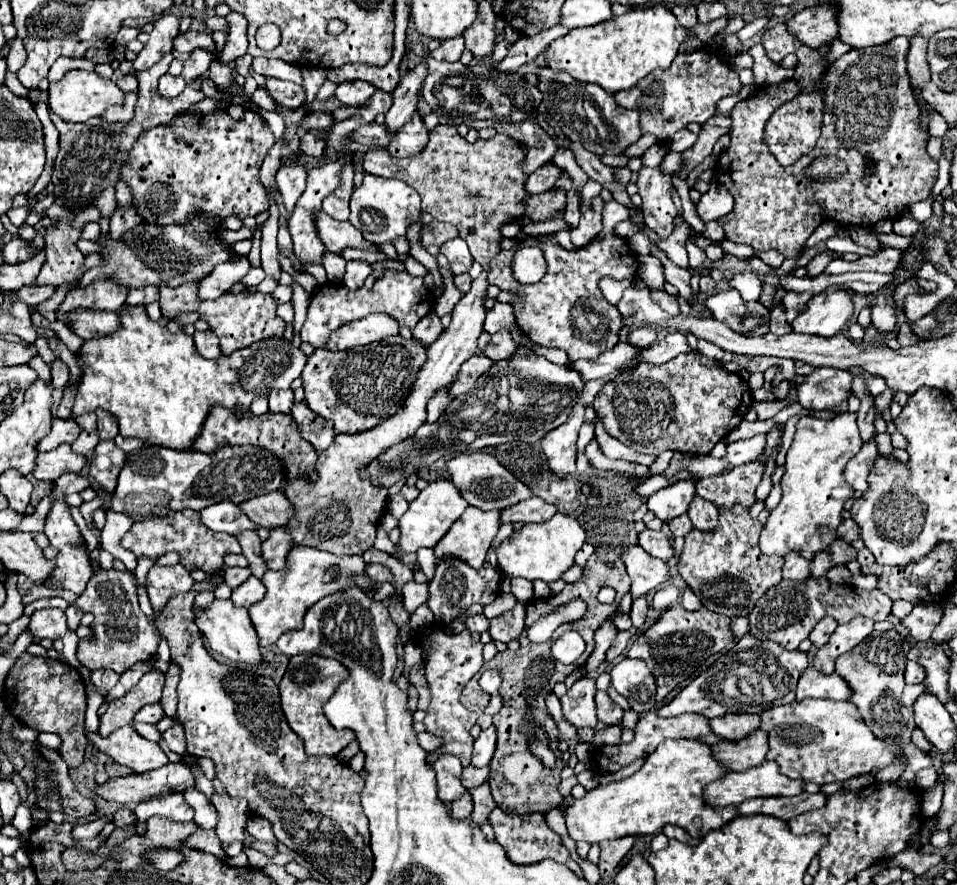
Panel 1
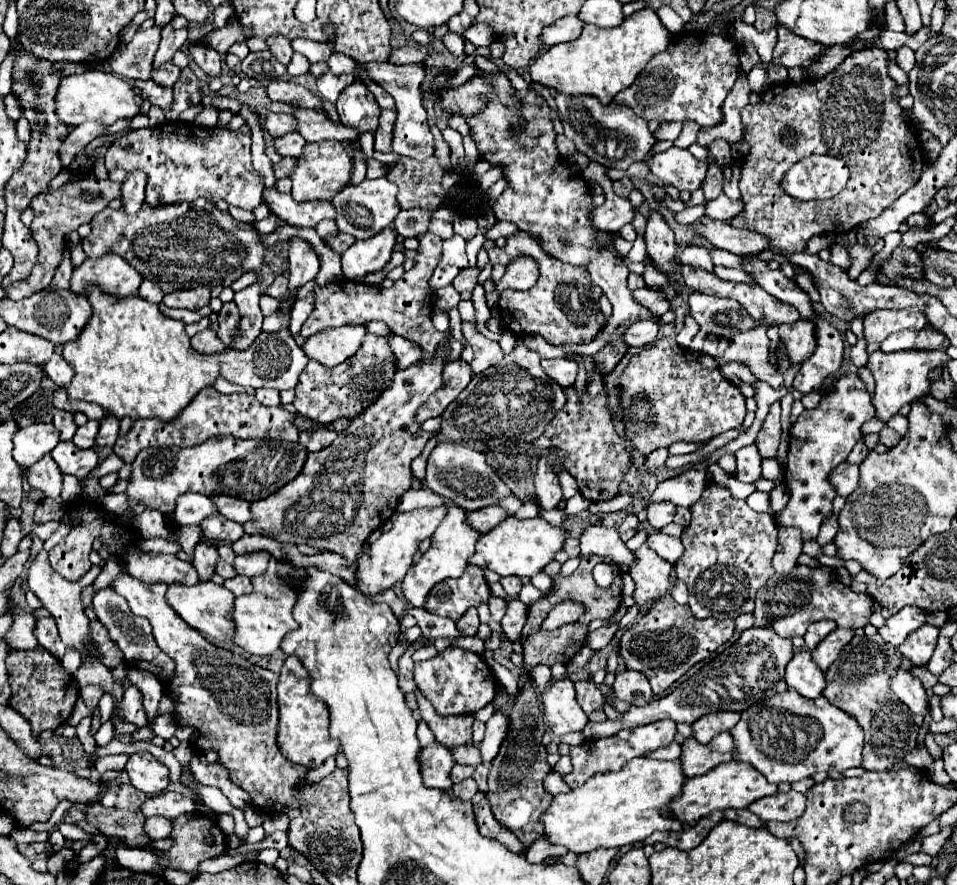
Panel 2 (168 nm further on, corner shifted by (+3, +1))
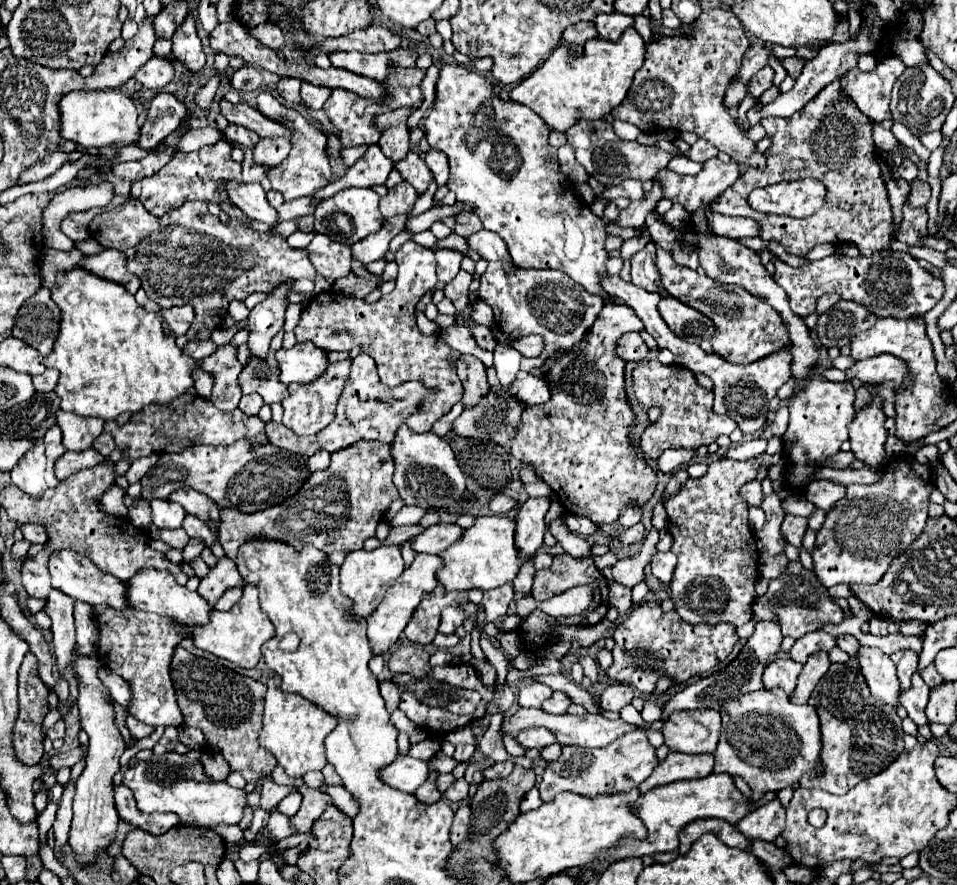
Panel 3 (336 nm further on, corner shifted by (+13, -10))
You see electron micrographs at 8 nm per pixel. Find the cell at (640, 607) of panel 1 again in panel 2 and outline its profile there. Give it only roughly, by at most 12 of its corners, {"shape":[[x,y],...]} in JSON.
{"shape":[[646,545],[630,569],[644,607],[668,593],[672,565]]}

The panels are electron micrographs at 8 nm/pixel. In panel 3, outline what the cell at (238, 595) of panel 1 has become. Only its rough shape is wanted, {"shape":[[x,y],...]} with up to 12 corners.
{"shape":[[230,588],[222,594],[216,610],[230,610],[240,600],[242,588]]}

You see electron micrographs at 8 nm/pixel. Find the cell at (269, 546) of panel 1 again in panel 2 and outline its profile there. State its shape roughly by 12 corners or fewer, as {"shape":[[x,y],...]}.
{"shape":[[268,551],[238,555],[238,575],[264,575],[270,561]]}

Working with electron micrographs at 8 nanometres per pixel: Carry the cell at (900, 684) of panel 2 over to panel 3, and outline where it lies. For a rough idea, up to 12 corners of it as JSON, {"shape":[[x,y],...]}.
{"shape":[[860,646],[856,660],[874,698],[898,706],[894,662]]}

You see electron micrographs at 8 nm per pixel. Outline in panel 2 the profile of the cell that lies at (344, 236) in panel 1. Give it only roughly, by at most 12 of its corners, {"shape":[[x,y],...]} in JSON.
{"shape":[[276,187],[264,203],[288,225],[314,229],[336,219],[328,201],[296,203]]}

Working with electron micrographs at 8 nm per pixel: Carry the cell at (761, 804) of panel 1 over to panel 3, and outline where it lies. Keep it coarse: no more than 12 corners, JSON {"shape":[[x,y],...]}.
{"shape":[[778,798],[736,824],[750,840],[774,842],[786,826]]}

